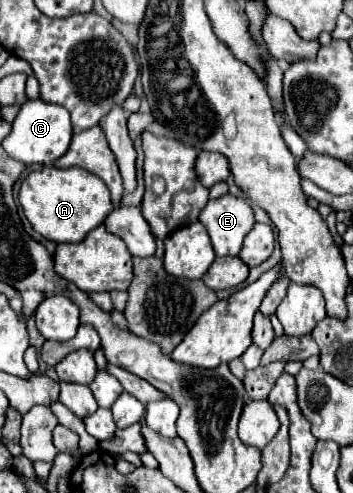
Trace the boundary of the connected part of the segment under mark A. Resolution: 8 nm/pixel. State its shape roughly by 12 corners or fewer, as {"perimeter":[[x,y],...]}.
{"perimeter":[[45,166],[21,184],[33,230],[81,242],[113,208],[103,180]]}

